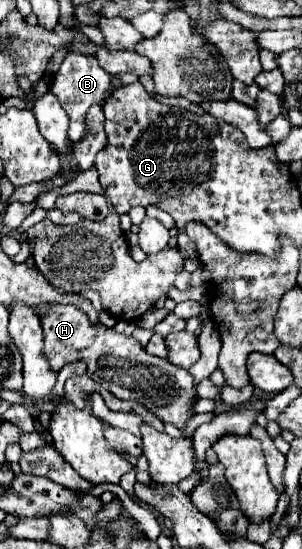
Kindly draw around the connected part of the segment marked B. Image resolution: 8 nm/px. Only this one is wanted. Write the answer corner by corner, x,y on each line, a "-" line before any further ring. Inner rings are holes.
70,51
64,59
64,63
60,65
58,73
54,75
52,79
52,85
50,85
50,93
58,97
62,109
68,113
70,117
70,131
68,131
68,137
72,143
80,141
86,131
88,131
88,125
86,125
86,113
92,105
104,105
106,99
116,91
116,87
112,85
112,75
108,75
100,65
98,65
98,57
96,55
84,55
84,53
78,53
78,51

